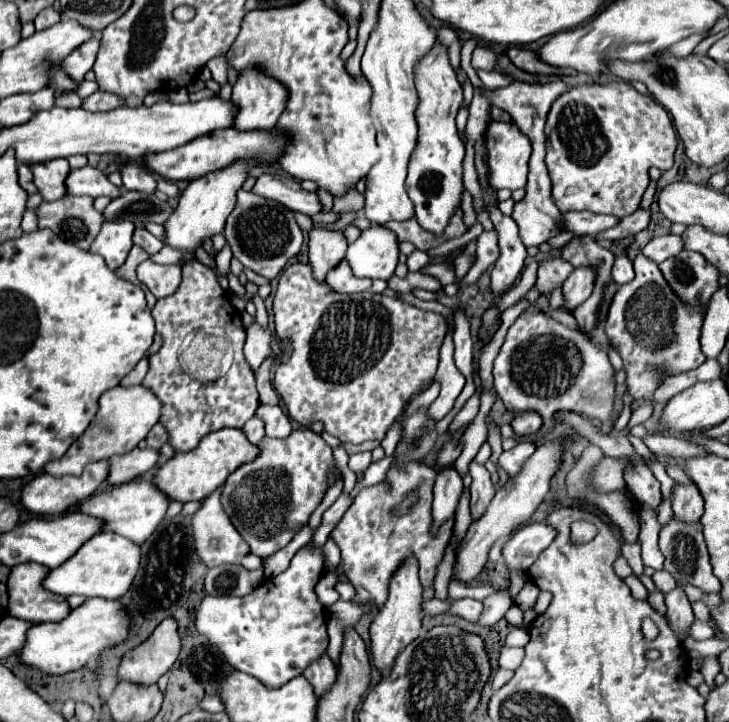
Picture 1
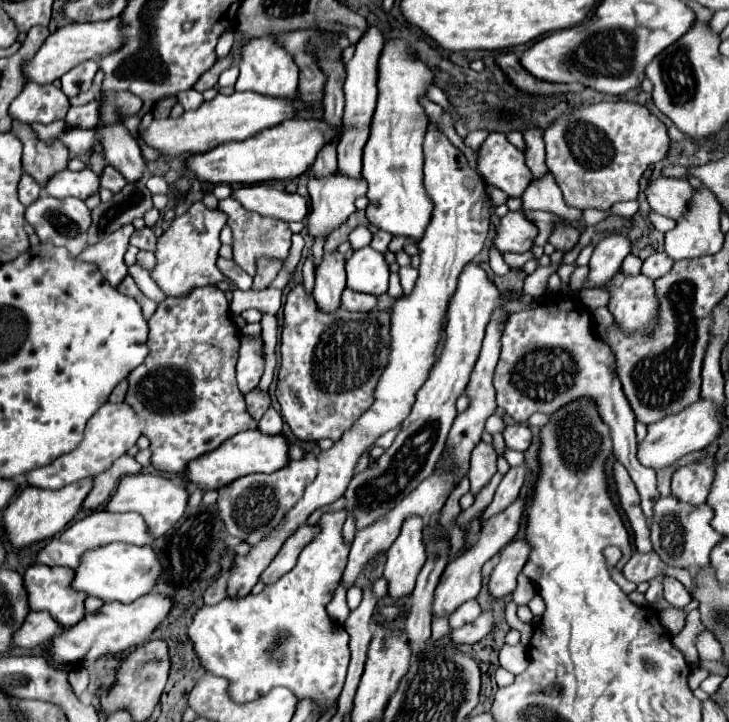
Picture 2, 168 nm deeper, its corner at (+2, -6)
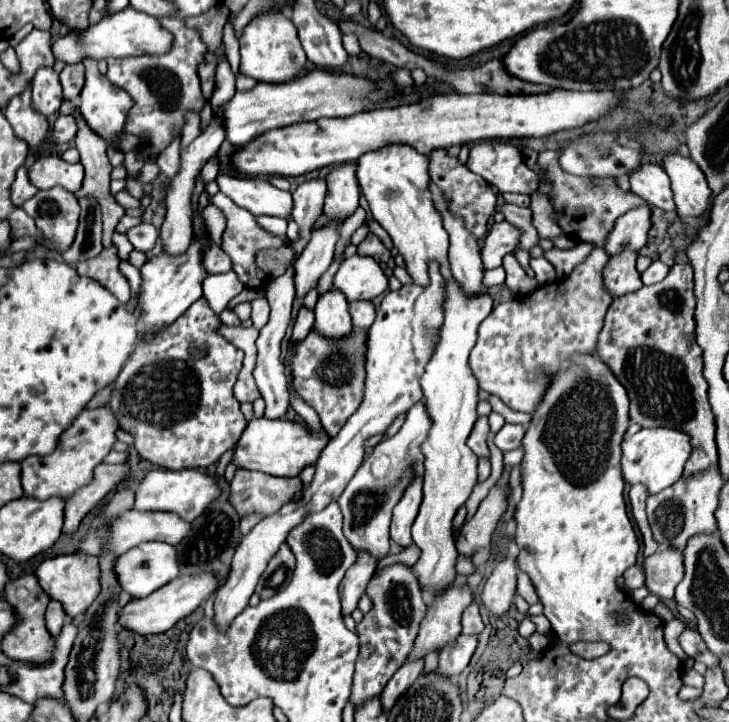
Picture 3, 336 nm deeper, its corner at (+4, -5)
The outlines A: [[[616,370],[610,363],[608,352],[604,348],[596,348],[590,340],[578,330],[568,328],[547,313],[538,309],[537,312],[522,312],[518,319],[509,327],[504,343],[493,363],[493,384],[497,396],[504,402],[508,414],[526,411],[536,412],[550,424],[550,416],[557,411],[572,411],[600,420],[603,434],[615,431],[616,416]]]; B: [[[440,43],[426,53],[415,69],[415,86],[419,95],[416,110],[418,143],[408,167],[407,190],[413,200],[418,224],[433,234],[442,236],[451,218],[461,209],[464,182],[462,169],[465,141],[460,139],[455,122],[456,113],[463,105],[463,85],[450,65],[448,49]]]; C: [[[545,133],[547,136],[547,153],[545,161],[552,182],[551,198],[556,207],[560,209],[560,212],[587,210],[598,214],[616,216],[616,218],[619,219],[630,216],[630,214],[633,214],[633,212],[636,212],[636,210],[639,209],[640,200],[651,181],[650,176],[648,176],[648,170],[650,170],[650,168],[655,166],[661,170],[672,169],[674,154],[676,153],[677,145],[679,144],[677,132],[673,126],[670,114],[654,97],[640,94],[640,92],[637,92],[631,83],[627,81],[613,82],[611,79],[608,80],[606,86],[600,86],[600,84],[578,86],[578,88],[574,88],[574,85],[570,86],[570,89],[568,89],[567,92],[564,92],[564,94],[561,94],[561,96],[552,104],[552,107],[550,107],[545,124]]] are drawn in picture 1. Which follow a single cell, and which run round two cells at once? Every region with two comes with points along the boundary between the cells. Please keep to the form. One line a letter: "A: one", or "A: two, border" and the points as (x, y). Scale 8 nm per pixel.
A: one
B: one
C: one

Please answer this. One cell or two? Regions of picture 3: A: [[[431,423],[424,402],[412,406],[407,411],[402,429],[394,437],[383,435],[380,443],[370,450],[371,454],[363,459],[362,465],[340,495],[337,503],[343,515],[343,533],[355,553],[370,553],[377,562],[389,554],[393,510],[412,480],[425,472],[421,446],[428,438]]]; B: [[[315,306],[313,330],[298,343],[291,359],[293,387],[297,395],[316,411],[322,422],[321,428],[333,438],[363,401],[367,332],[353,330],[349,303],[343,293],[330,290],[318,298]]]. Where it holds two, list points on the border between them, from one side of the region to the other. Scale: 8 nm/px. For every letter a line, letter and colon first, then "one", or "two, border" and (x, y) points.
A: one
B: two, border (313, 330), (327, 338), (347, 336), (354, 331)

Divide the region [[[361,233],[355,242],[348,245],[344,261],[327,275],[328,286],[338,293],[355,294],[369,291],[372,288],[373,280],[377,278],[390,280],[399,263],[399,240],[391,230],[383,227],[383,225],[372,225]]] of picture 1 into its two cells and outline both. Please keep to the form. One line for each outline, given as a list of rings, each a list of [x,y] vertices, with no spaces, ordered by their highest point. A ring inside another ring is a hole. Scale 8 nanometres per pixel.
[[[372,225],[348,245],[345,260],[358,279],[390,280],[394,275],[400,250],[399,240],[383,225]]]
[[[345,259],[327,275],[328,286],[336,292],[343,294],[369,291],[372,288],[372,281],[371,279],[356,278]]]

